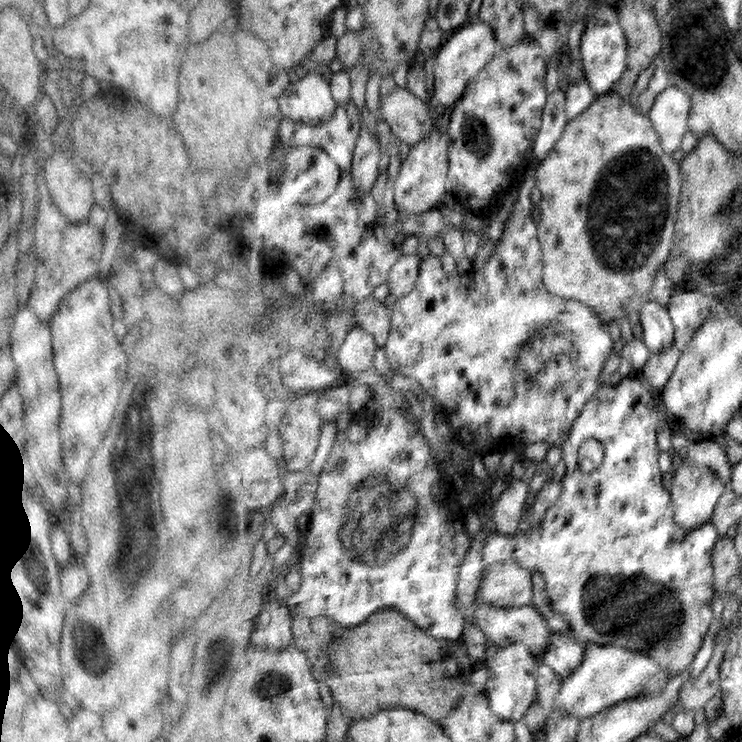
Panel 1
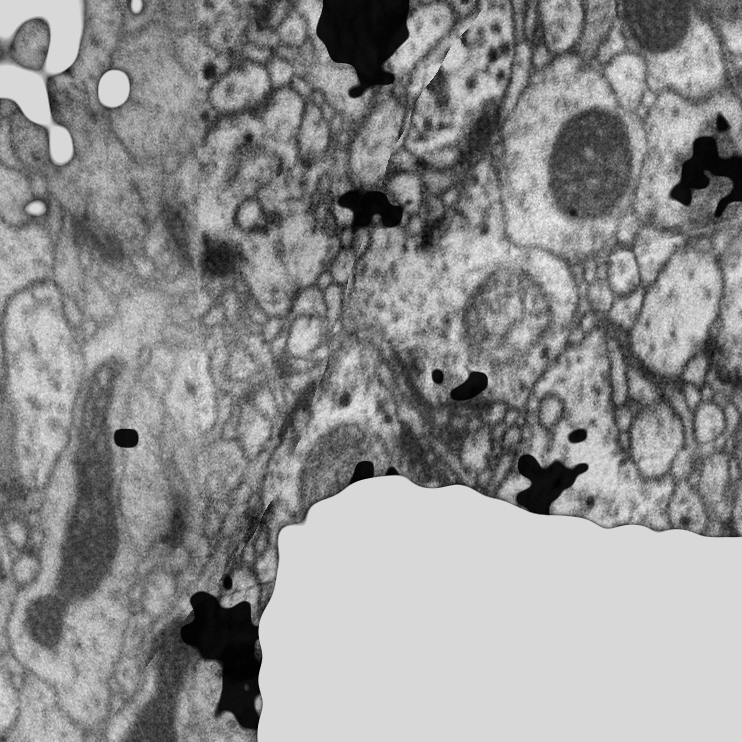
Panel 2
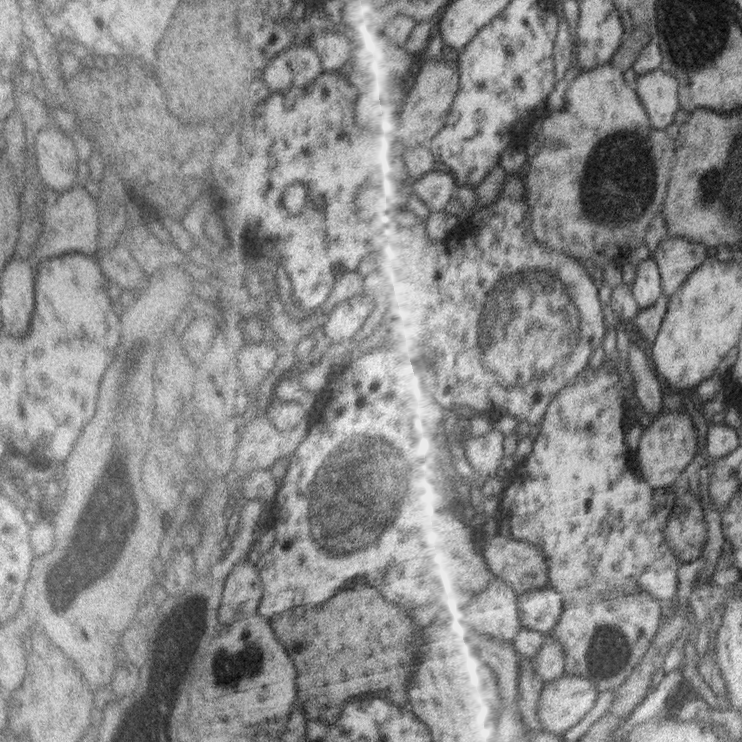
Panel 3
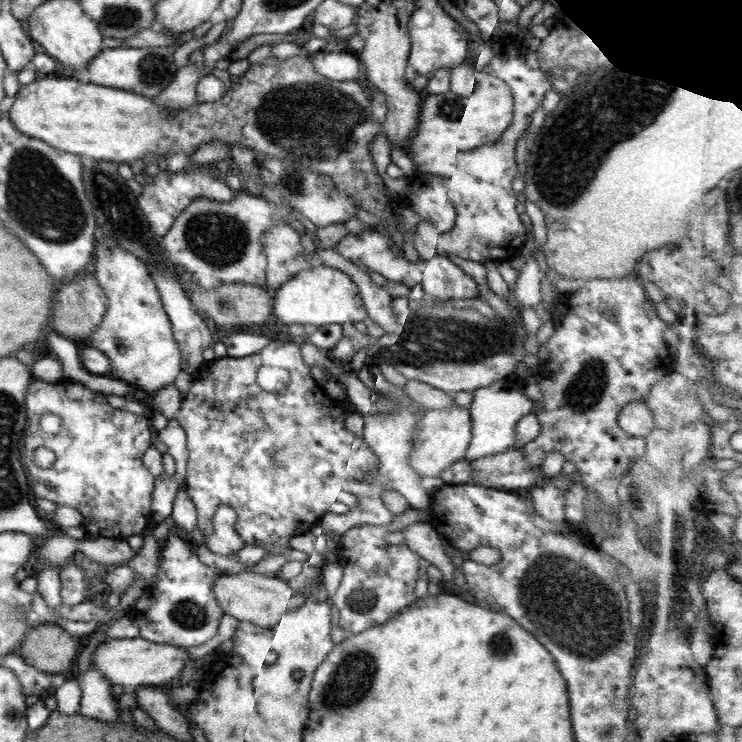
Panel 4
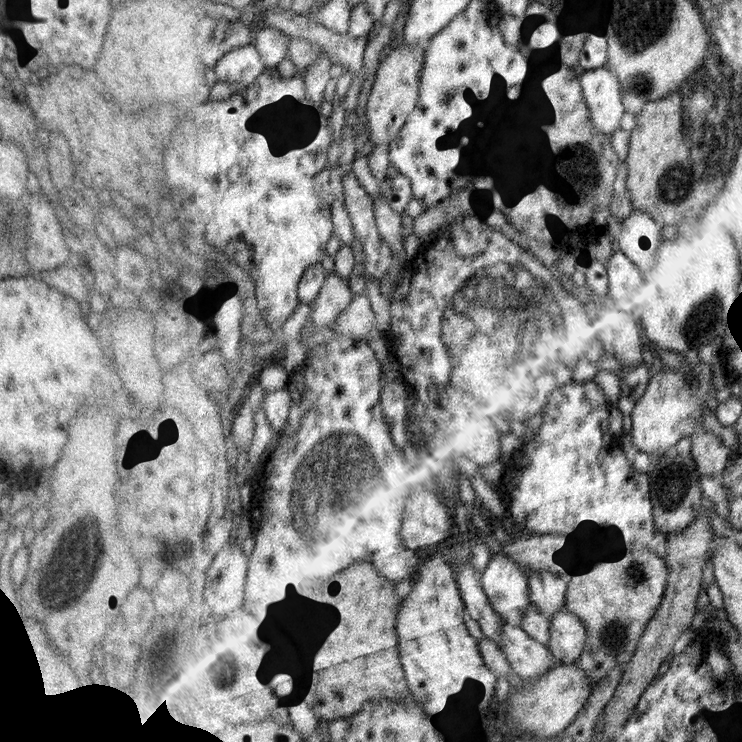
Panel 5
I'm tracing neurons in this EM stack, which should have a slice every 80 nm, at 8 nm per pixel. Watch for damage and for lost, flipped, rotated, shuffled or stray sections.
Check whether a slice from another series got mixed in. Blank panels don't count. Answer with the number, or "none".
4

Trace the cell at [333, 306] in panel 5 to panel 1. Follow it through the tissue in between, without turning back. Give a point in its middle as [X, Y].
[358, 354]

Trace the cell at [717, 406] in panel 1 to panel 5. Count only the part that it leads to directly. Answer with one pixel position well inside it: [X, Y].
[696, 280]

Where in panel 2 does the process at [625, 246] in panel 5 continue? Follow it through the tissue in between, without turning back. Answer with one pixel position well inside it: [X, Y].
[654, 246]

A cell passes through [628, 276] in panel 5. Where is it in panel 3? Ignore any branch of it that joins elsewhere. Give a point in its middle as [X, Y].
[648, 290]

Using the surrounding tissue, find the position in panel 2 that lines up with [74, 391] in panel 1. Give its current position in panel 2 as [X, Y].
[36, 402]

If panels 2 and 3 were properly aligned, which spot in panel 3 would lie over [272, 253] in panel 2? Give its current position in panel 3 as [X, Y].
[313, 240]

